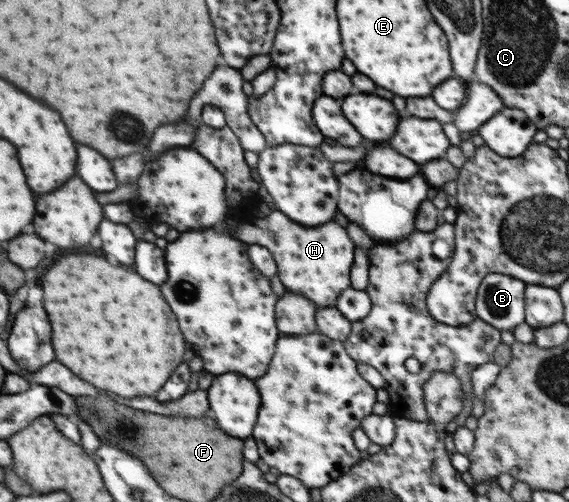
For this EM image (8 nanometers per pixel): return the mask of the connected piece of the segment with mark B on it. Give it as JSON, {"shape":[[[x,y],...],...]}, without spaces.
{"shape":[[[508,274],[488,275],[479,285],[475,300],[478,317],[500,331],[513,331],[525,322],[526,284]]]}

